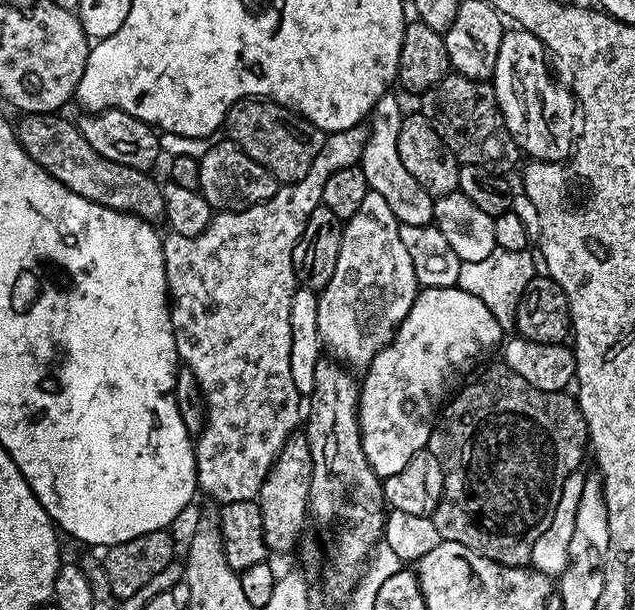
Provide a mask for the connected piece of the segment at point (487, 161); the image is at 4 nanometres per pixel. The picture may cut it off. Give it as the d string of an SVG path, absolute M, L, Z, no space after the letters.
M449 74L419 97L418 111L427 118L430 126L446 142L461 165L477 164L479 168L489 168L491 172L511 173L511 168L522 153L516 147L514 138L500 113L500 103L496 101L496 89L487 80L471 80L459 74Z

